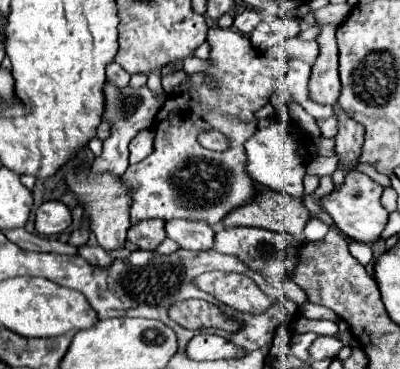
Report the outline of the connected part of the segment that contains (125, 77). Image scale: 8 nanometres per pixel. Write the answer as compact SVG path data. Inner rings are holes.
M118 63L108 65L108 69L106 69L106 83L122 89L122 87L128 85L128 81L130 81L130 75L122 67L118 67Z

